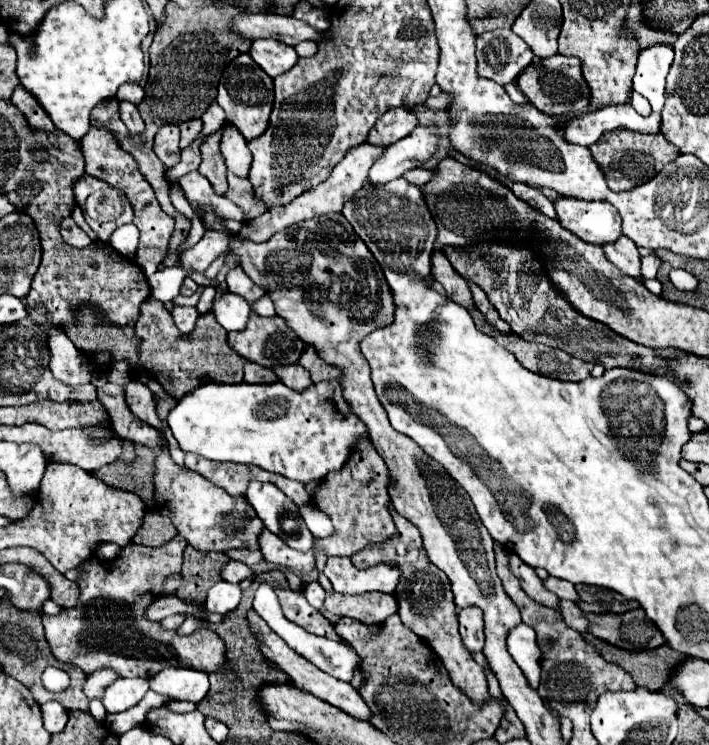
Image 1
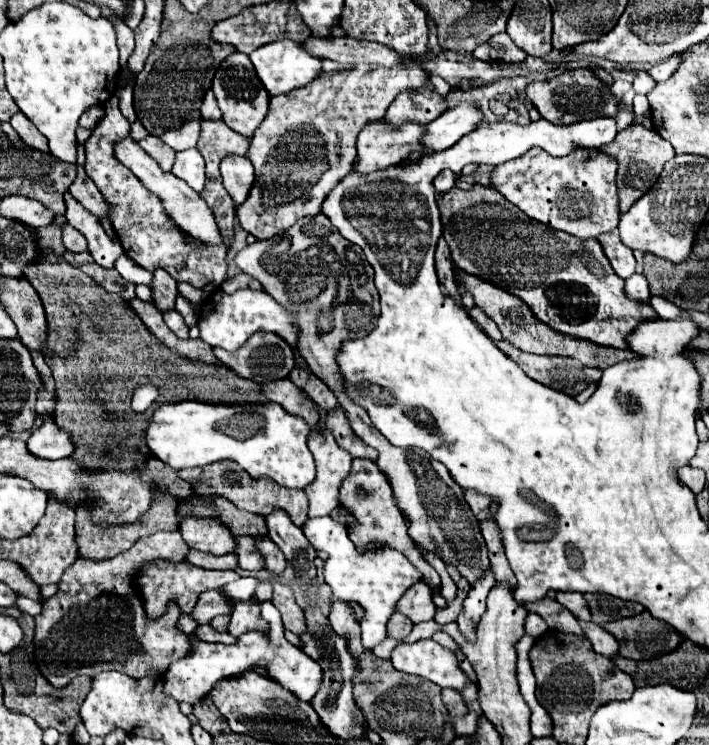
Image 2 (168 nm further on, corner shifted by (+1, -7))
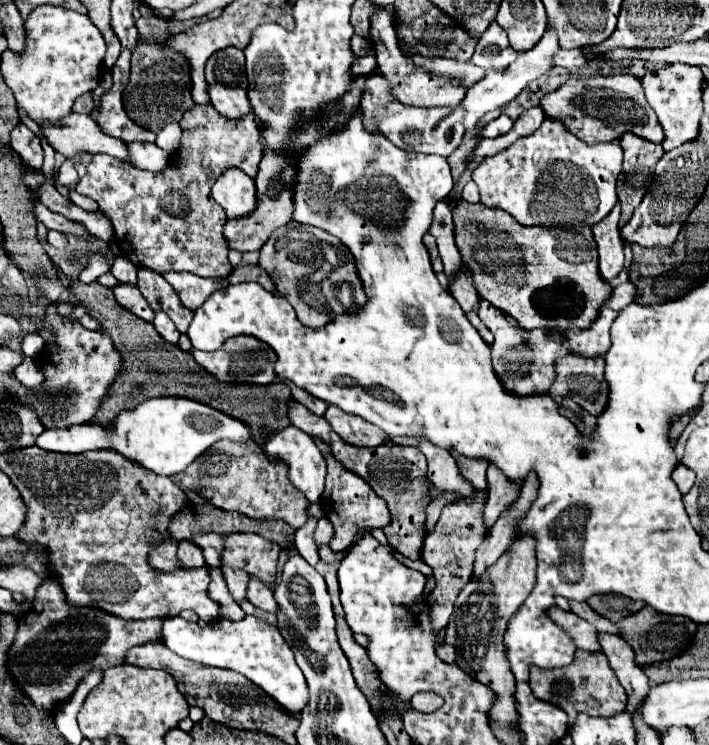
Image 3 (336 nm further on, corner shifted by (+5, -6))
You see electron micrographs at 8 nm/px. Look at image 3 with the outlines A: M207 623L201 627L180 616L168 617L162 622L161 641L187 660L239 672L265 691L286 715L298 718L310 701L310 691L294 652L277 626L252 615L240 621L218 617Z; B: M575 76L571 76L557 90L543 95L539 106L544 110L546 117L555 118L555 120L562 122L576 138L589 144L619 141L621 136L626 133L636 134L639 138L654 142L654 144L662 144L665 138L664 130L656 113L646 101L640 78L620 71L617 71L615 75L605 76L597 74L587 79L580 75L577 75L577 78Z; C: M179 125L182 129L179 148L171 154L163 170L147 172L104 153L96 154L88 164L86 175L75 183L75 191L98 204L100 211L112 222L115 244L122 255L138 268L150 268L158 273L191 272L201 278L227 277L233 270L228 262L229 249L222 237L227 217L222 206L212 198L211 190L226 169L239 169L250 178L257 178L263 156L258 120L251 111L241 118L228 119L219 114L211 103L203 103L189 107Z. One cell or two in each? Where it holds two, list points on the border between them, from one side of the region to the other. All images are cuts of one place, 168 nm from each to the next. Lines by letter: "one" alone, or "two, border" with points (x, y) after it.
A: one
B: one
C: one

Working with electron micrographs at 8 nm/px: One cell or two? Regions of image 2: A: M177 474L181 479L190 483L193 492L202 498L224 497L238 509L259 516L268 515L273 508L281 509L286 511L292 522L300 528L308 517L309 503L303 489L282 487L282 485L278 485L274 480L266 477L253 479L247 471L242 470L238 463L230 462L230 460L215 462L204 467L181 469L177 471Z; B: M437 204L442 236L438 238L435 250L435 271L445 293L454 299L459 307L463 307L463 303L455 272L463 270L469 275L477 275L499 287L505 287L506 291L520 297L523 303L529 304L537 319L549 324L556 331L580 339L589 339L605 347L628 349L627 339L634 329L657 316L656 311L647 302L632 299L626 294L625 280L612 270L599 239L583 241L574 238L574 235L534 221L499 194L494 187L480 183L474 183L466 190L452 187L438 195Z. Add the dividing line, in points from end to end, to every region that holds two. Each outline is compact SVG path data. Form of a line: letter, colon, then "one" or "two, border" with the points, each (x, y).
A: one
B: two, border (441, 236), (448, 247), (450, 258), (456, 269)

